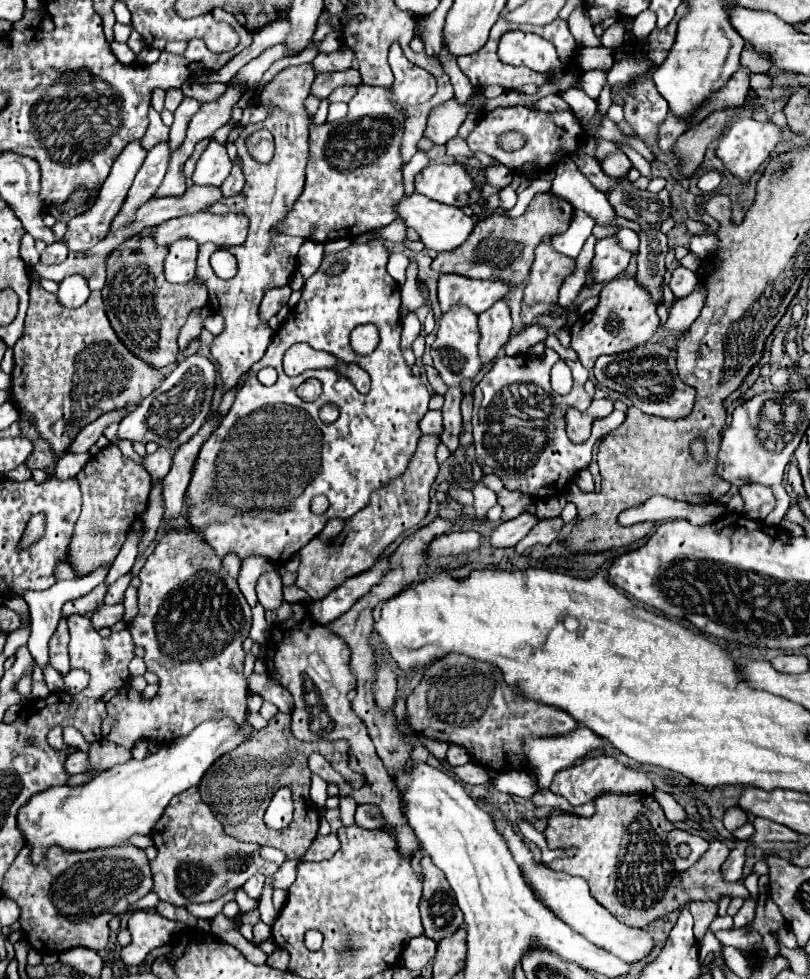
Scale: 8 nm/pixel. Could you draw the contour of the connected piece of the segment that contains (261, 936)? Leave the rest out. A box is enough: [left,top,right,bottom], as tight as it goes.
[251,921,271,947]

